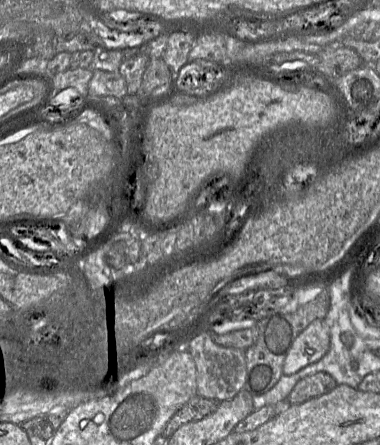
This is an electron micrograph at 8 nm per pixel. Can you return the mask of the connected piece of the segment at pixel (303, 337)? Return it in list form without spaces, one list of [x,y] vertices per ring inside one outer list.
[[[316,319],[293,341],[283,364],[283,374],[295,374],[306,366],[319,361],[329,348],[329,327],[324,319]]]

